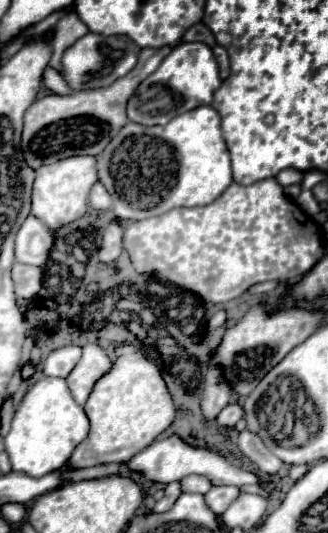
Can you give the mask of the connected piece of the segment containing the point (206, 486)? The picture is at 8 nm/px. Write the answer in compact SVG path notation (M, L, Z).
M189 475L185 479L181 479L181 491L183 493L207 493L211 489L209 479L201 477L201 475Z

